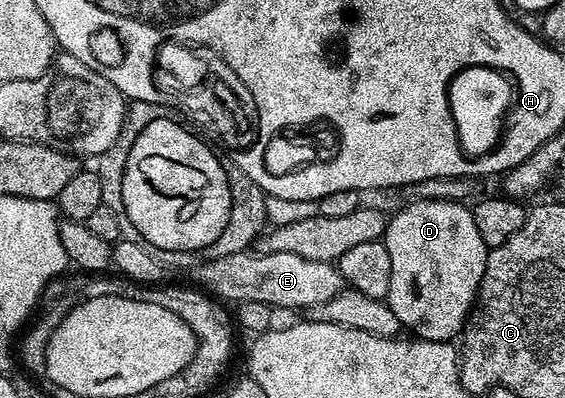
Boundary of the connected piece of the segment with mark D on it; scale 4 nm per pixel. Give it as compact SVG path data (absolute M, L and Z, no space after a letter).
M420 200L419 202L407 202L405 206L398 207L389 215L386 223L386 232L384 241L388 248L388 261L392 263L392 281L388 284L388 292L385 301L396 312L396 320L407 331L411 330L414 338L422 338L425 342L448 342L457 339L462 333L462 327L465 326L470 311L478 296L478 286L482 283L484 268L486 267L486 255L488 247L484 240L480 240L480 231L476 229L476 220L474 219L473 209L469 205L460 202L450 202L449 200Z

